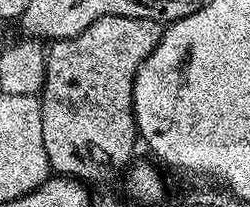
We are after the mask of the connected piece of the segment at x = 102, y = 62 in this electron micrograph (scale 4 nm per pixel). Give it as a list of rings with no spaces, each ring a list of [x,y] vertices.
[[[102,17],[94,21],[82,33],[78,33],[69,39],[57,39],[47,48],[45,69],[45,81],[42,94],[39,96],[42,105],[42,145],[46,145],[46,157],[48,166],[56,175],[66,175],[70,179],[78,179],[85,185],[92,183],[112,183],[121,178],[122,173],[127,172],[130,164],[133,162],[132,150],[138,144],[138,132],[136,129],[136,118],[132,108],[132,94],[134,93],[134,79],[142,61],[146,61],[148,54],[158,45],[162,34],[161,24],[154,22],[153,19],[139,19],[138,17]]]

